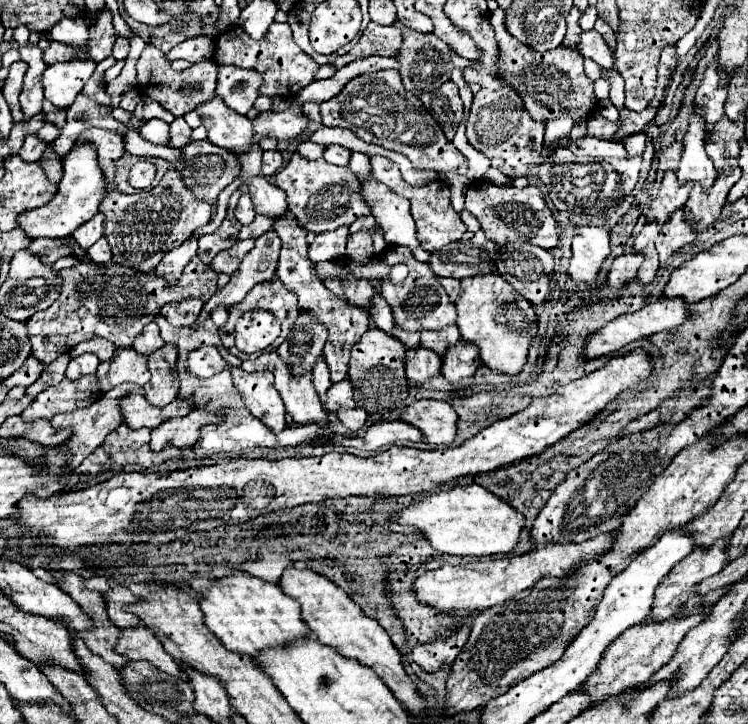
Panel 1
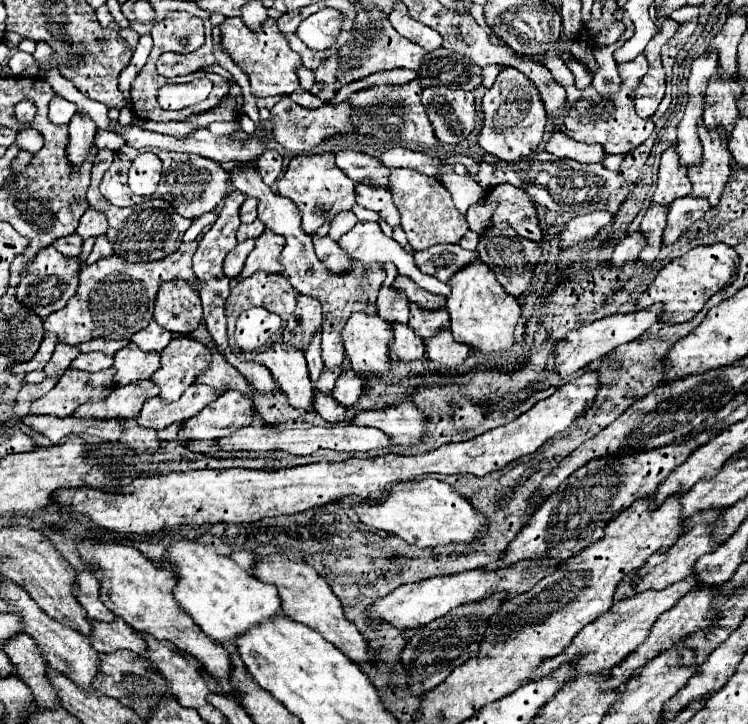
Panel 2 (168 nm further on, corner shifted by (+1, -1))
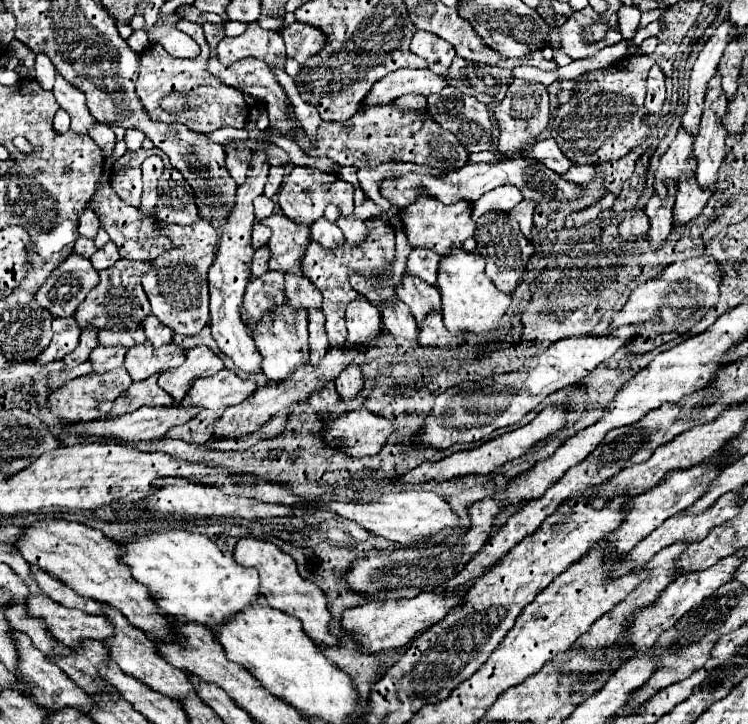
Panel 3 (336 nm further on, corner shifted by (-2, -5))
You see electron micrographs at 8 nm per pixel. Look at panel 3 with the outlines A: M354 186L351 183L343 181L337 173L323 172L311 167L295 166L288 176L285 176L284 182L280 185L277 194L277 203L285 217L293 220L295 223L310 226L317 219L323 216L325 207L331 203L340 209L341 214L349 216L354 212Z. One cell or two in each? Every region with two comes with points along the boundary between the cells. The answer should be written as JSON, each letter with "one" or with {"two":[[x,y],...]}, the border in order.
{"A":"one"}

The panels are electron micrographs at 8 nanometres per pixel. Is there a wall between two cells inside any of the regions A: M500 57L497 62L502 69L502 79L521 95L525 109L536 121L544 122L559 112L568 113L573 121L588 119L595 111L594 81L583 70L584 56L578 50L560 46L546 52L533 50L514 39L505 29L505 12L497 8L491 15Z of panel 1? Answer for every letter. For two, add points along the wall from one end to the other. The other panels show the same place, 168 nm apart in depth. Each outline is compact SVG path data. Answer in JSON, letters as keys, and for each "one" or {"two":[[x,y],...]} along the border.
{"A":"one"}

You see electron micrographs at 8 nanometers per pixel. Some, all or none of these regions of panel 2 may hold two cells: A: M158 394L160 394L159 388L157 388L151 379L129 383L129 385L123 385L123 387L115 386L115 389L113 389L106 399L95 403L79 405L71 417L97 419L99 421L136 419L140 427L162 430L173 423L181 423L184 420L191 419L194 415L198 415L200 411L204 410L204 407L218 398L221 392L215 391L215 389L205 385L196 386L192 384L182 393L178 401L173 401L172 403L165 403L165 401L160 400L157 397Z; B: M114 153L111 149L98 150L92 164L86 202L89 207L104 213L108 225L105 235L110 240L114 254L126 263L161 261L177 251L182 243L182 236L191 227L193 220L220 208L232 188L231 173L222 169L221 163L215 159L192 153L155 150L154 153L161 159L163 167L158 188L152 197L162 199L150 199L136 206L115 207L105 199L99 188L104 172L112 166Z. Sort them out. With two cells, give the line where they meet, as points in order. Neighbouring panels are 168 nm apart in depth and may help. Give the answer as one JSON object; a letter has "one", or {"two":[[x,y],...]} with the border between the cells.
{"A":{"two":[[156,397],[150,397],[140,407],[139,413],[134,418]]},"B":{"two":[[162,199],[169,202],[177,213],[193,219]]}}

